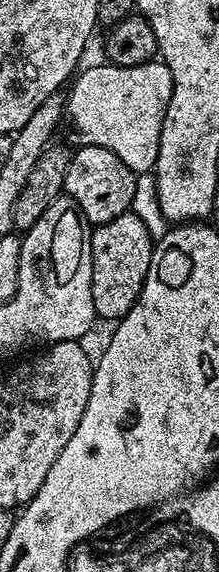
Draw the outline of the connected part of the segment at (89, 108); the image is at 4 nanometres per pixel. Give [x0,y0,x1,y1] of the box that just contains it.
[65,59,175,175]

